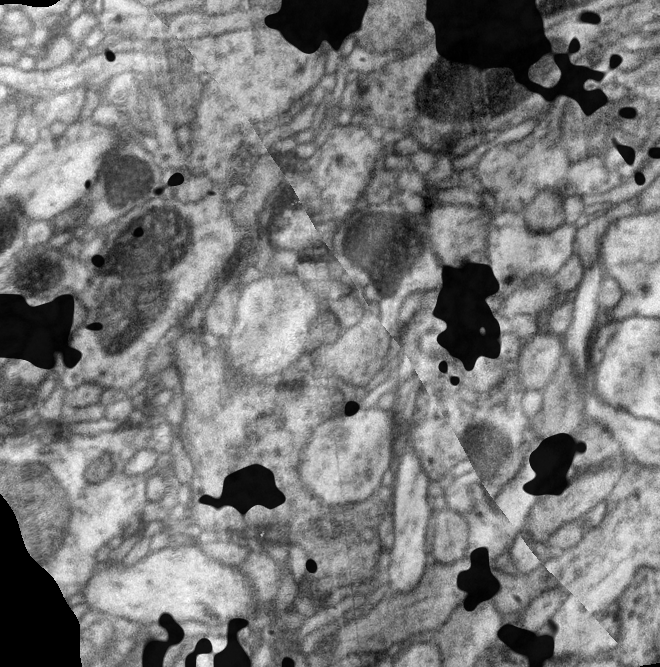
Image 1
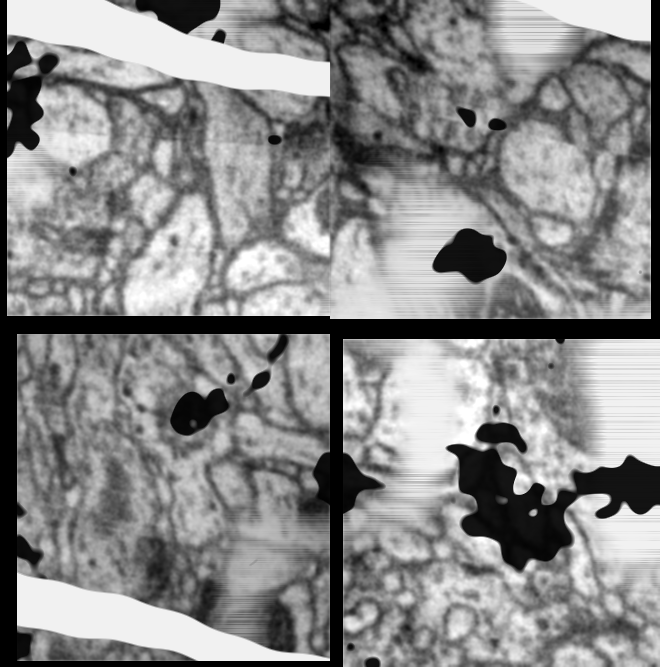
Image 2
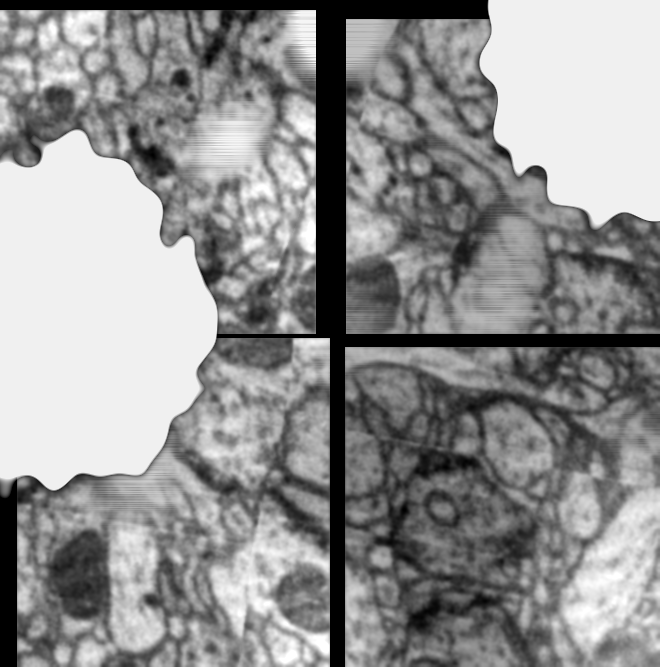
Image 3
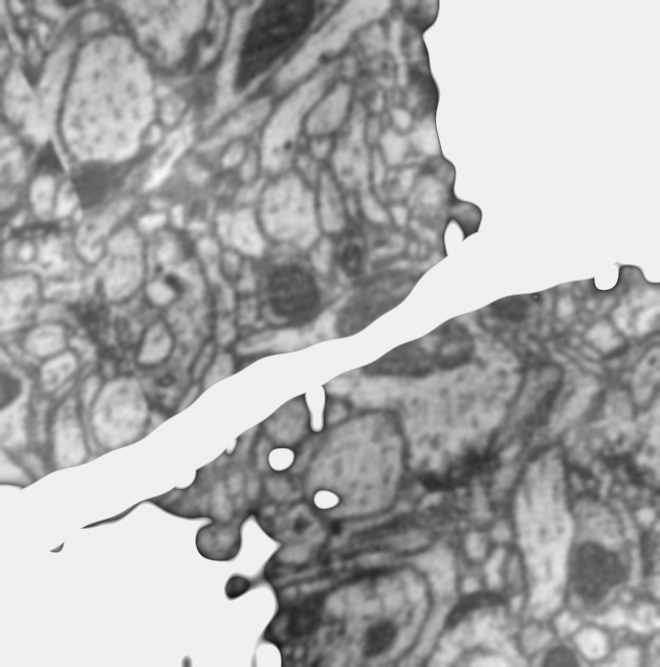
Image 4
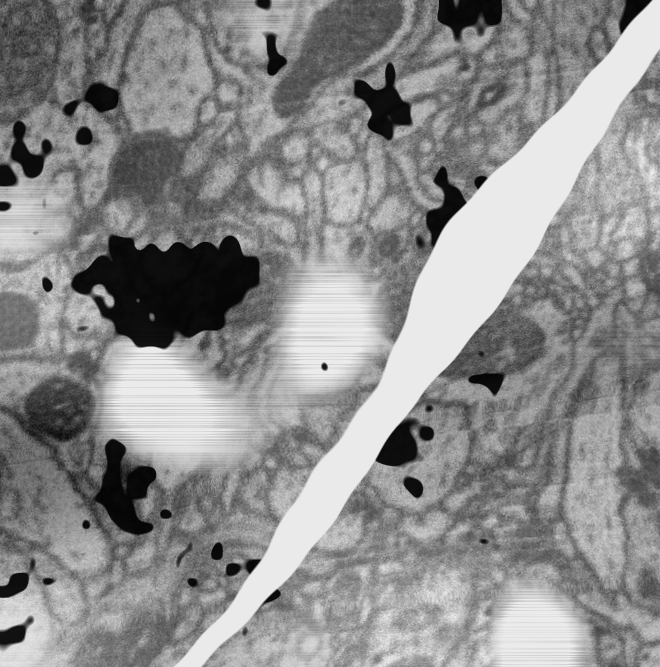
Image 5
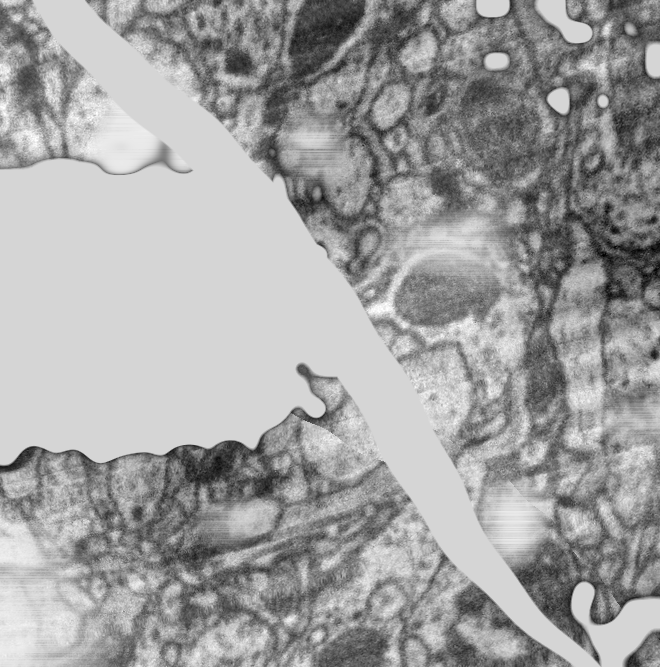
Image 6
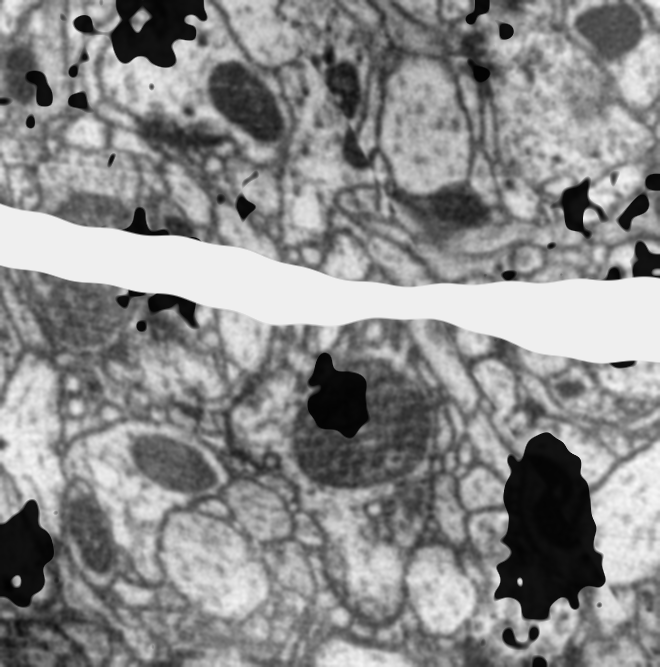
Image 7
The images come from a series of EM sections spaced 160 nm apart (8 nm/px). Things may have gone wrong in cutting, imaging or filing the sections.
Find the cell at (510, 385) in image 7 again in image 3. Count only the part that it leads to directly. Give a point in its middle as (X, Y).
(656, 351)

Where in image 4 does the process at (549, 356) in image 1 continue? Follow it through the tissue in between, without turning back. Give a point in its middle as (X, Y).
(118, 274)

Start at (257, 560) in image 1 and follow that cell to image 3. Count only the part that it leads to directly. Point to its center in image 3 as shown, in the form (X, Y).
(580, 512)

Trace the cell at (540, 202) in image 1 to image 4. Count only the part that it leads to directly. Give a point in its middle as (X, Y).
(333, 109)

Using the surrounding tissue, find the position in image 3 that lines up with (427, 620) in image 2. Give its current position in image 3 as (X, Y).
(534, 306)

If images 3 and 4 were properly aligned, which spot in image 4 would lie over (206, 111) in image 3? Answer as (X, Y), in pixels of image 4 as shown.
(389, 56)

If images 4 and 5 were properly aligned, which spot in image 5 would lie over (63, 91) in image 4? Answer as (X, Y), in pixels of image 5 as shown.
(121, 55)

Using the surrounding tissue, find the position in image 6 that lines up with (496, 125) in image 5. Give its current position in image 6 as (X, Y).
(474, 103)

